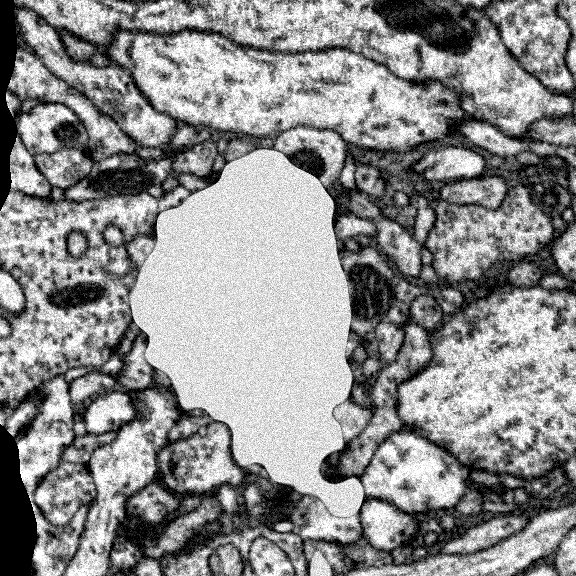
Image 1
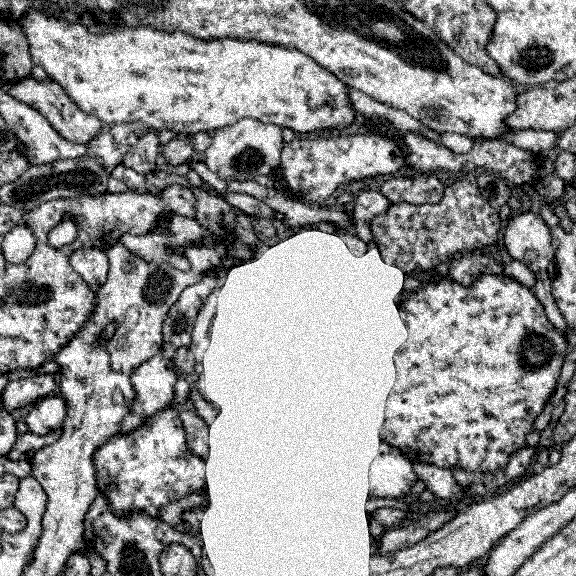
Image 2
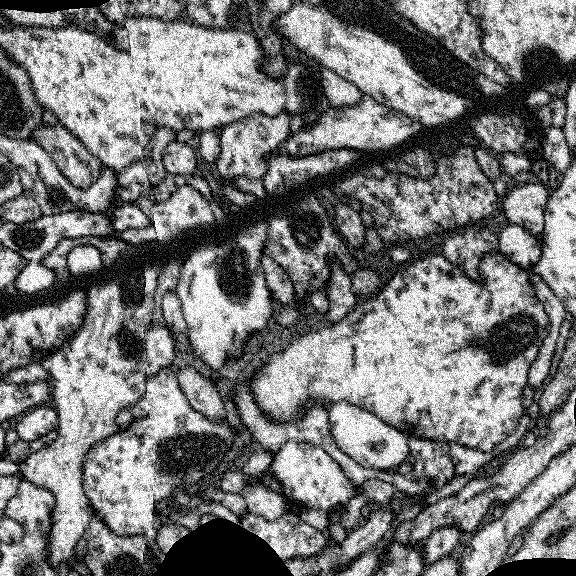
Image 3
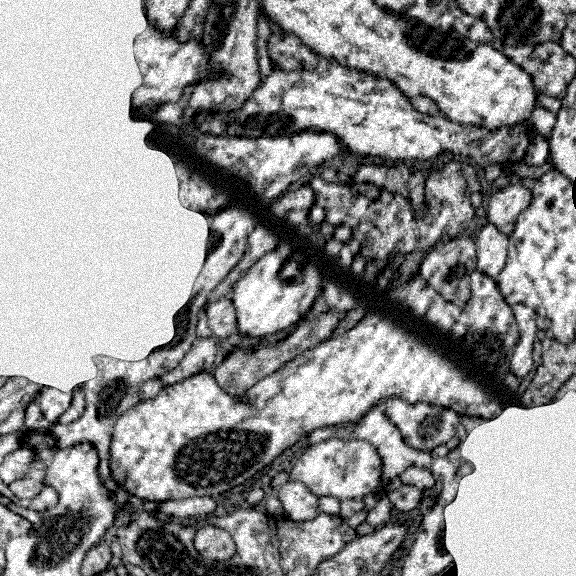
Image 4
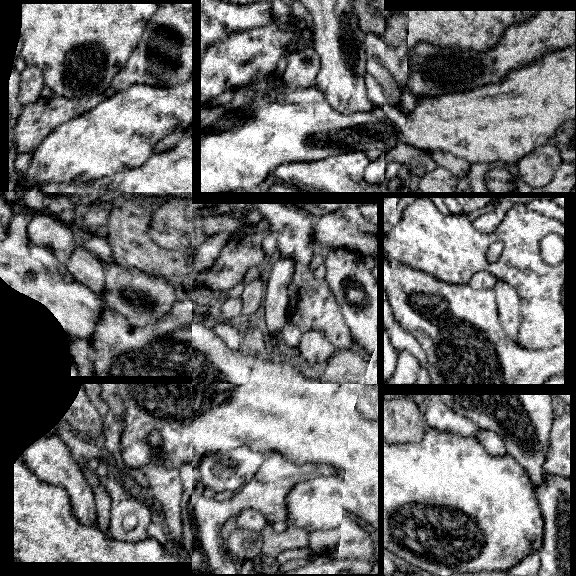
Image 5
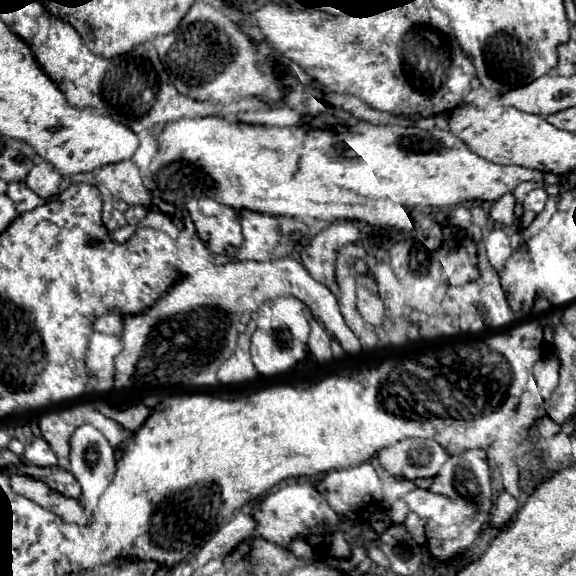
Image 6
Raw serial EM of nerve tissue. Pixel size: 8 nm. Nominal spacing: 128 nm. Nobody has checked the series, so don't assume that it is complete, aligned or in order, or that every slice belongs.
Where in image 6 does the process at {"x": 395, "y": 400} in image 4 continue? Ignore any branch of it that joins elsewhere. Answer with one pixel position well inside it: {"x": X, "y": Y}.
{"x": 412, "y": 459}

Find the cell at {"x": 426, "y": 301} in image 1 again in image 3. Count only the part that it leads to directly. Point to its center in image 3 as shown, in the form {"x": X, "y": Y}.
{"x": 365, "y": 282}

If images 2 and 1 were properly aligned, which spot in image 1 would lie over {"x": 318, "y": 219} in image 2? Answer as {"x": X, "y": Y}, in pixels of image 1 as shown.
{"x": 376, "y": 225}

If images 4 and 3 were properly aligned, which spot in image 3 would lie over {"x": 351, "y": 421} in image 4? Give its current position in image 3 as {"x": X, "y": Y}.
{"x": 307, "y": 429}

